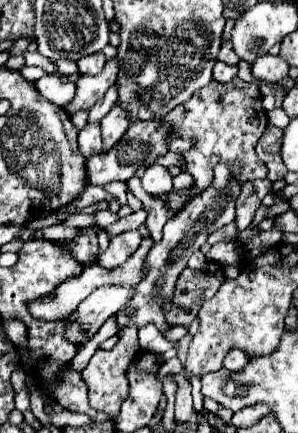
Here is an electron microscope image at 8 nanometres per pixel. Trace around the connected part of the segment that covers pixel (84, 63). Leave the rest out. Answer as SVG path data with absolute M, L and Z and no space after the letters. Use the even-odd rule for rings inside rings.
M102 52L100 54L90 54L90 56L84 56L84 58L78 60L78 72L94 76L94 74L102 72L104 64L106 64L106 58L104 58Z

